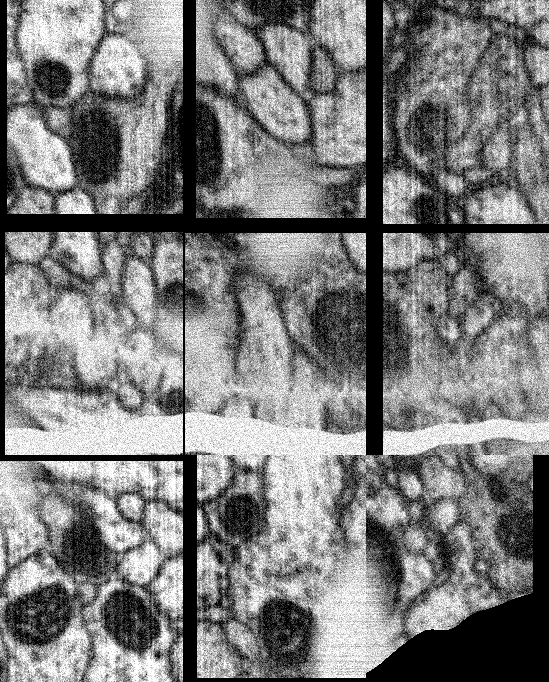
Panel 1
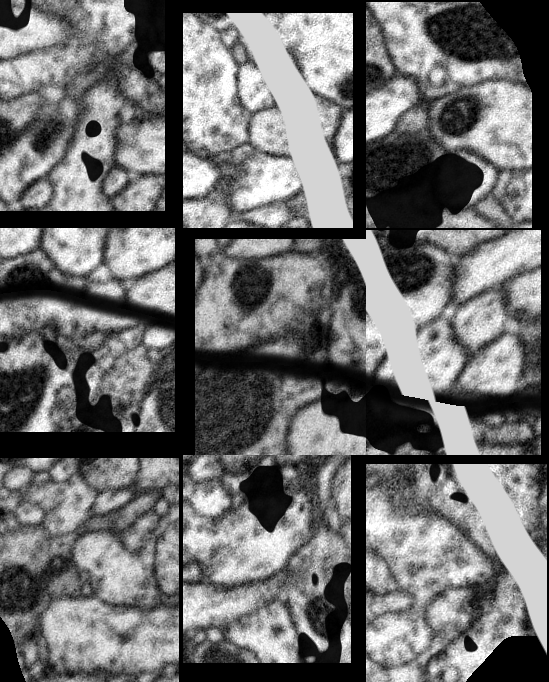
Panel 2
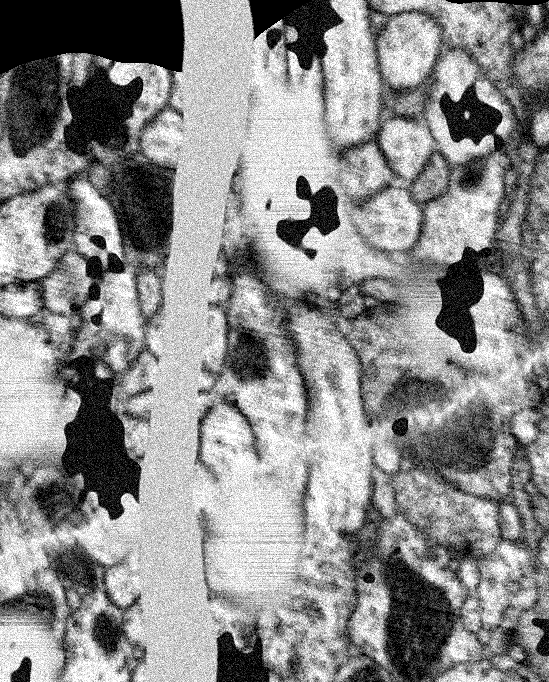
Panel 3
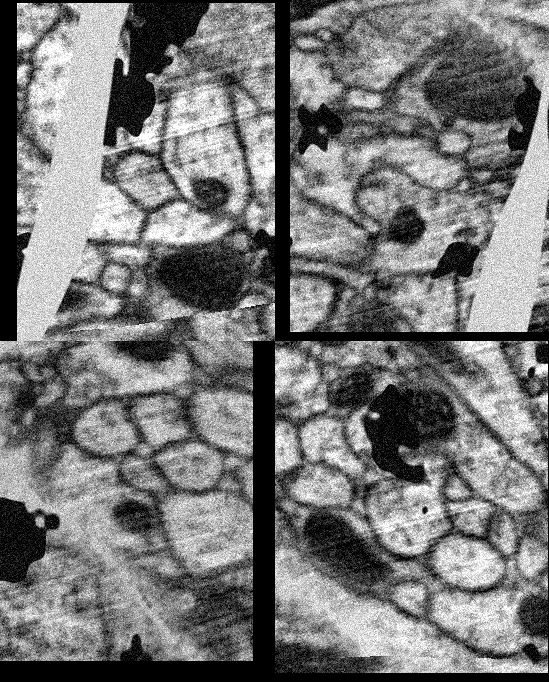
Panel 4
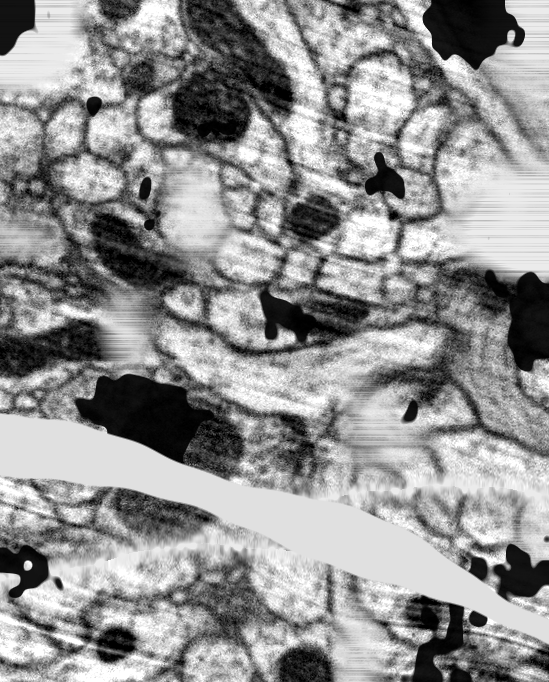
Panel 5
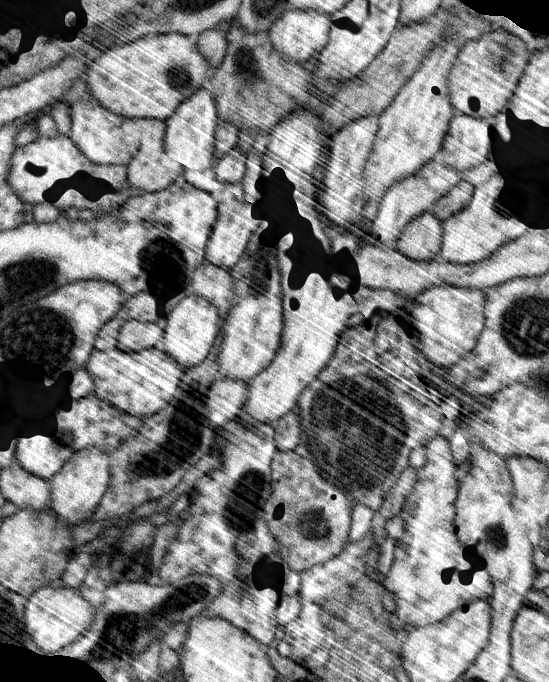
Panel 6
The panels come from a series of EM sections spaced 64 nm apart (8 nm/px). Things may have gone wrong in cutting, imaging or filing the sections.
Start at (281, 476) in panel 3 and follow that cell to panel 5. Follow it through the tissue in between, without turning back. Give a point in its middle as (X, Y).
(188, 303)

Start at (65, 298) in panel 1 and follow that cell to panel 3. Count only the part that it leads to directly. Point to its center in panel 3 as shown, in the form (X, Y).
(58, 506)

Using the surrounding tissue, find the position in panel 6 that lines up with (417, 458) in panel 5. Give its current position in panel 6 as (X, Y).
(395, 187)

